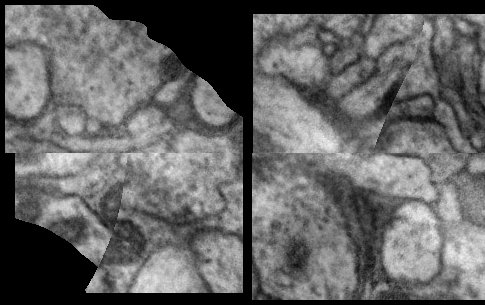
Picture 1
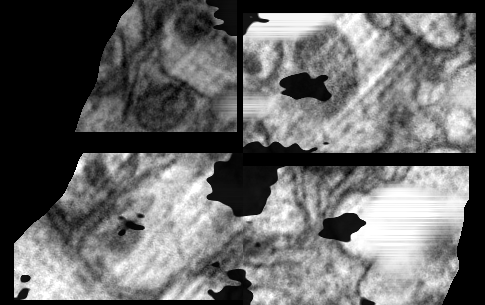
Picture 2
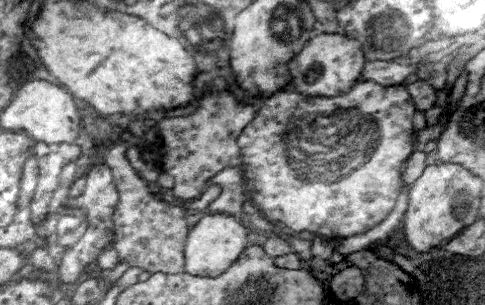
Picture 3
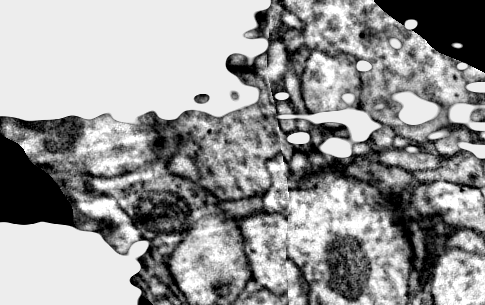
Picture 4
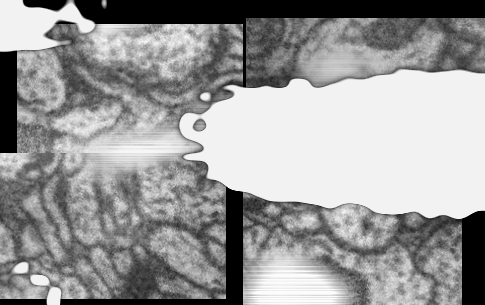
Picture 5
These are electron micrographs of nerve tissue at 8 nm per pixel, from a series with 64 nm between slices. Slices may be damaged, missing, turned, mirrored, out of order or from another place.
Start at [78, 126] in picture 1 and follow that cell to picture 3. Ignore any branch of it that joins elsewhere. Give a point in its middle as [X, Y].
[275, 248]

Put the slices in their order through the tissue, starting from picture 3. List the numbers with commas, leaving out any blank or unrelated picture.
3, 2, 5, 4, 1

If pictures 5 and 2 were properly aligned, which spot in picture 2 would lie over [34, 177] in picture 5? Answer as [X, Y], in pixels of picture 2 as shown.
[284, 248]

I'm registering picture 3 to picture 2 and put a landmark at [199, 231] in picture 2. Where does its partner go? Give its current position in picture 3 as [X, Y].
[112, 86]

